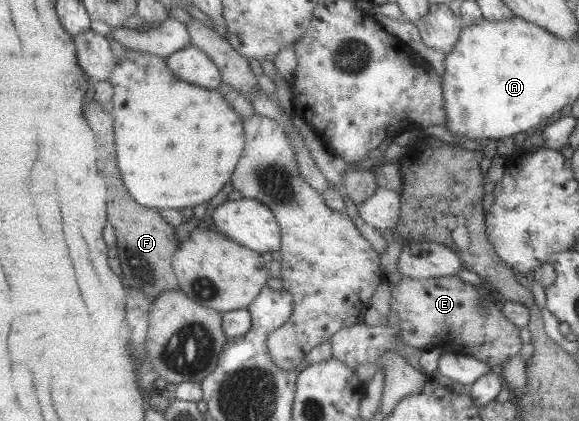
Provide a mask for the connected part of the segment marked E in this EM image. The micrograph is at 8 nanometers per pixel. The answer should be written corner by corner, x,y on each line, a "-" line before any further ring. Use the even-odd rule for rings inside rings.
455,274
420,280
401,275
397,284
389,285
389,304
398,318
400,340
404,344
420,350
428,350
434,345
444,351
462,352
495,370
509,356
519,353
522,346
519,329
506,320
500,306
483,300
474,285
460,281

